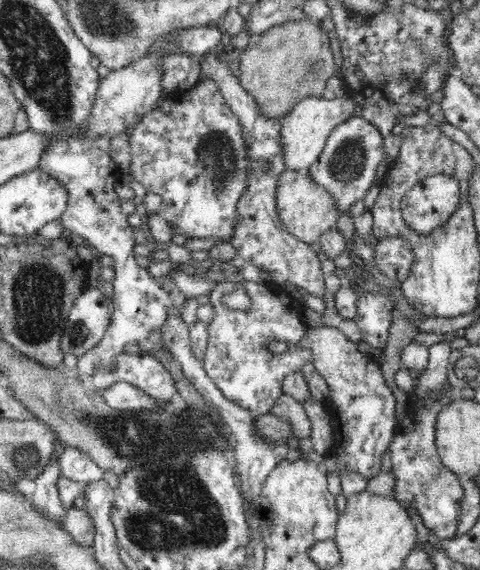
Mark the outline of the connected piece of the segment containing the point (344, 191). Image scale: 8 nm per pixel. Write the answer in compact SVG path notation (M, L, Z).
M363 116L351 117L331 132L319 159L308 167L308 174L333 197L339 213L349 212L353 205L365 200L369 193L377 167L383 161L383 152L384 139L379 128Z

